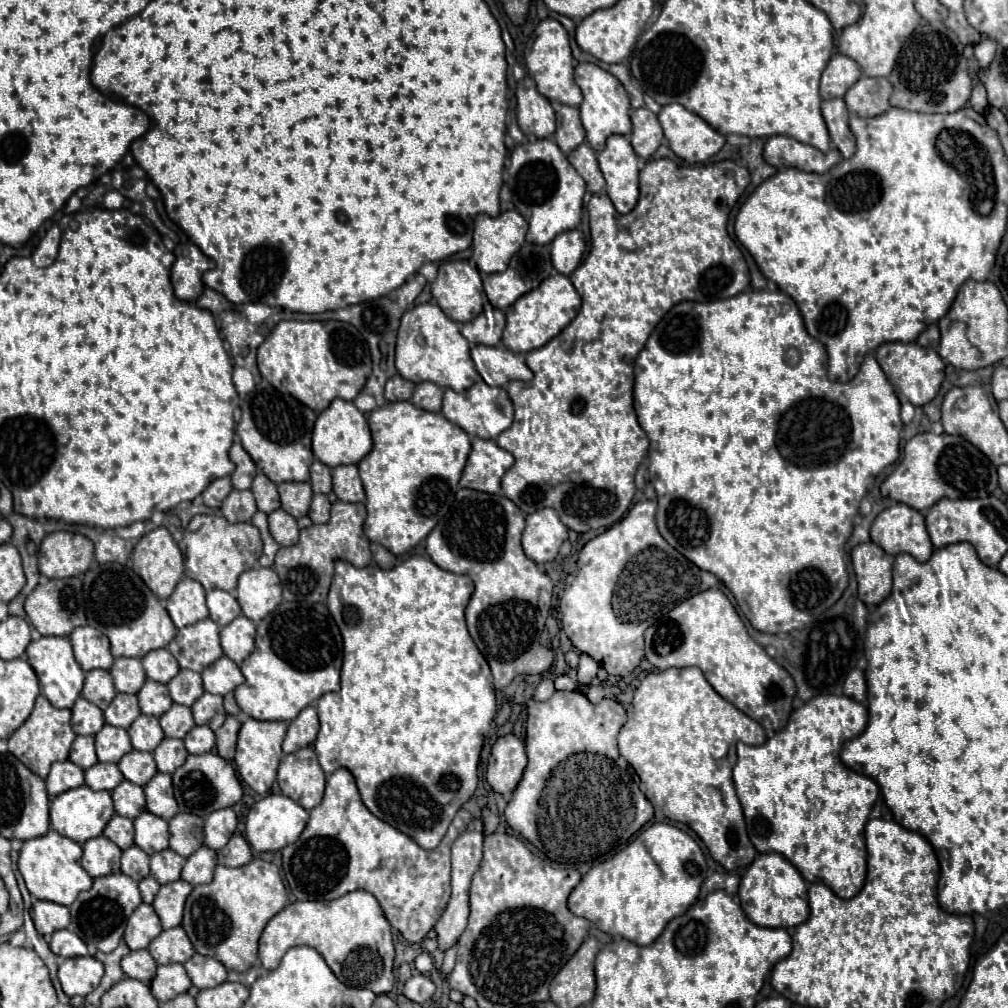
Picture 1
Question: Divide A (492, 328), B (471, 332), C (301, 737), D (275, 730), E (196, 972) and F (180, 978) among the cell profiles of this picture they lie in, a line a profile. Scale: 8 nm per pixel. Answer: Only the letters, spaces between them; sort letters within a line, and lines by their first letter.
A B
C
D
E
F

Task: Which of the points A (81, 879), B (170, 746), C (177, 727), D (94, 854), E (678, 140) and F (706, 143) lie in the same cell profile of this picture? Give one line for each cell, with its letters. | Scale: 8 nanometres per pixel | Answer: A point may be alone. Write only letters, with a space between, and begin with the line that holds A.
A
B
C
D
E F

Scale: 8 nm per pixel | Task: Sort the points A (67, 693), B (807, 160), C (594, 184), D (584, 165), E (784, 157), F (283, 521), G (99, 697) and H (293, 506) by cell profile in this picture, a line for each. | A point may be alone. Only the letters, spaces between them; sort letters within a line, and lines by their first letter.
A
B E
C D
F
G
H

